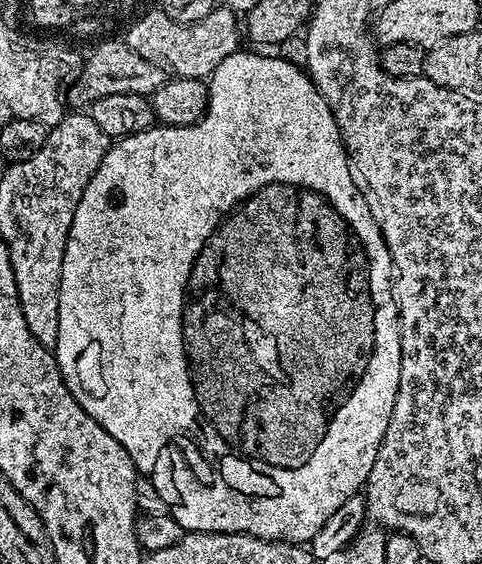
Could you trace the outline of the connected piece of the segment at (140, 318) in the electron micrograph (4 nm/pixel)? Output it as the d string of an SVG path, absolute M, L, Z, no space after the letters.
M239 48L232 56L228 56L214 69L208 79L209 98L206 113L198 122L186 127L170 127L155 124L149 130L136 132L127 138L117 139L106 151L104 160L96 168L92 180L84 188L84 196L80 196L80 204L76 204L76 216L72 216L72 228L68 232L68 240L64 248L64 264L60 272L60 332L56 336L56 344L52 351L58 362L62 378L72 396L128 452L134 462L135 471L139 475L152 480L152 488L164 500L168 513L182 525L183 531L199 534L250 534L254 538L263 538L269 542L293 542L295 544L313 543L315 536L324 528L324 524L353 494L359 493L365 487L368 476L372 472L372 464L378 455L380 444L386 435L386 429L392 416L392 408L398 391L400 364L402 363L402 339L398 336L396 321L396 299L392 293L392 263L380 228L366 207L366 200L356 188L350 175L350 159L342 144L330 109L324 104L324 98L314 87L314 81L301 65L293 66L286 58L269 58L269 53L254 52L249 54L246 48Z

